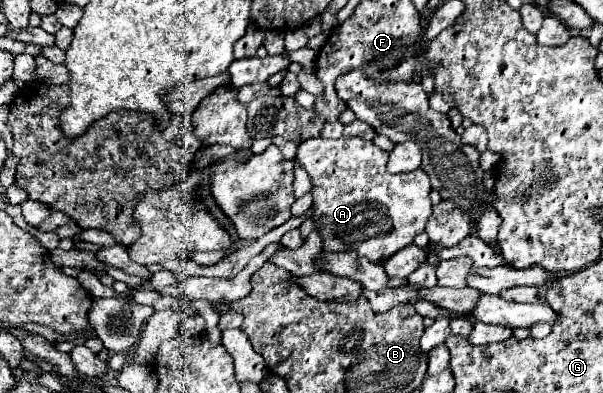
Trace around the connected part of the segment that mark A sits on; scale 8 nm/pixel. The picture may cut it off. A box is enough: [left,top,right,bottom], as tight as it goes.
[296,136,432,264]

